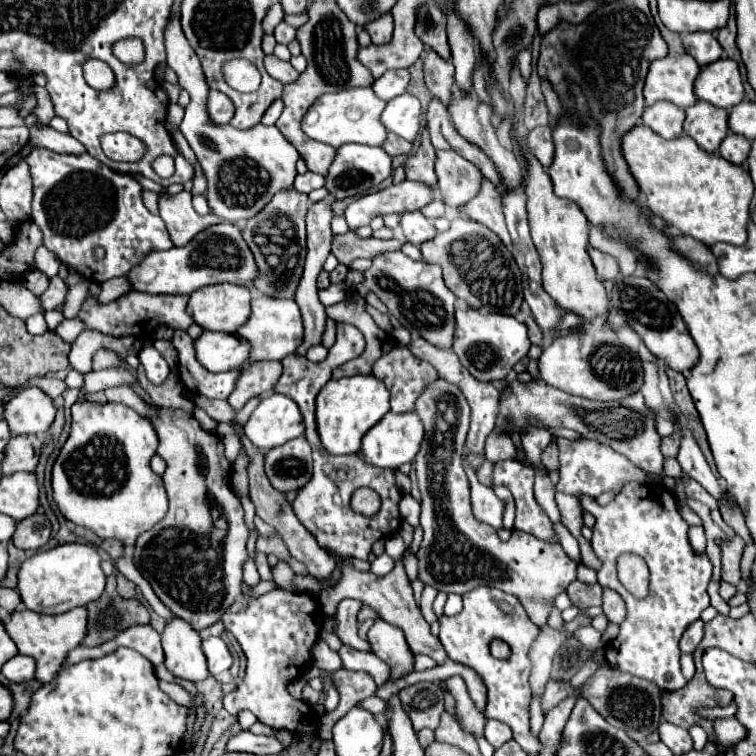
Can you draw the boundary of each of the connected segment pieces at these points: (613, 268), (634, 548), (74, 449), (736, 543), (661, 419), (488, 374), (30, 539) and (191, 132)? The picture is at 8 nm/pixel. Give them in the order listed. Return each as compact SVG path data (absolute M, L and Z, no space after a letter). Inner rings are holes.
M588 247L588 253L590 253L590 259L592 259L600 279L616 279L620 275L618 263L612 255L606 255L606 253L602 253L598 249L592 249L592 247Z
M630 483L614 497L614 501L604 507L600 507L592 497L578 499L584 509L596 517L596 525L592 529L592 547L602 561L598 583L620 593L628 609L618 637L606 645L608 663L648 681L654 681L656 677L654 683L660 689L682 689L686 679L680 671L678 641L684 629L694 623L710 605L710 597L706 593L708 581L712 577L710 559L692 551L688 543L688 523L680 517L678 507L674 503L664 507L664 501L676 501L674 495L658 485ZM626 551L640 555L650 567L650 595L646 599L632 597L616 577L616 559ZM662 675L670 675L670 681Z
M78 401L72 405L72 429L70 429L70 437L68 441L64 443L56 463L54 463L54 469L52 469L52 491L54 491L54 501L58 503L58 509L60 513L72 521L74 525L80 525L80 527L88 527L92 529L98 537L102 539L120 539L124 541L126 545L134 545L136 539L152 529L168 511L168 497L166 497L166 491L164 491L164 483L162 483L162 477L156 475L152 469L150 469L150 459L152 455L156 453L156 447L158 447L158 437L156 437L156 431L154 427L150 425L150 421L146 417L140 417L136 411L130 411L130 407L122 405L122 403L106 403L106 405L98 405L98 403L86 403L86 401Z
M734 535L732 539L722 539L720 549L722 549L722 581L740 585L742 581L740 559L742 559L742 549L744 549L742 537Z
M656 413L656 431L658 431L660 437L666 437L666 435L670 435L674 431L672 421L662 413Z
M458 309L452 349L458 355L460 363L478 381L490 381L490 383L502 381L508 377L512 367L528 355L528 351L530 351L528 329L524 323L516 321L510 315L480 313L478 309L466 309L466 311Z
M34 513L22 521L18 521L14 533L14 545L20 549L40 549L48 543L52 533L52 523L44 513Z
M178 15L166 27L166 53L166 63L176 71L180 87L186 89L190 95L190 103L186 107L180 131L196 153L196 159L208 179L206 197L212 213L230 223L238 219L246 221L258 215L258 211L262 211L262 207L270 203L272 195L284 189L292 189L296 177L296 161L300 157L298 151L292 143L284 139L284 135L276 127L266 127L260 123L248 131L236 131L230 125L212 123L206 111L210 87L204 79L200 59L194 55L194 49L188 45L180 29Z

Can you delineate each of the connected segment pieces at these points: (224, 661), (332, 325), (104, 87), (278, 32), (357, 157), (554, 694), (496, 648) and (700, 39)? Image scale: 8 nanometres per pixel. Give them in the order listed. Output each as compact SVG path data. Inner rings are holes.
M220 637L204 639L202 647L204 647L204 655L208 659L208 669L212 675L218 675L218 673L228 671L232 667L232 663L234 663L232 653L228 651L226 643Z
M329 317L326 320L325 331L322 336L322 344L327 349L330 349L335 342L336 338L336 323Z
M90 59L84 63L84 77L86 77L86 83L98 91L108 91L116 83L112 69L98 59Z
M282 21L282 23L274 29L274 37L276 37L276 41L278 41L278 43L288 45L288 43L296 37L296 29L294 29L294 27L290 27L286 21Z
M342 145L336 151L336 159L330 165L326 177L326 189L334 199L346 199L366 193L370 187L380 185L386 177L390 177L390 155L382 147L368 147L368 145Z
M548 681L546 691L542 695L542 713L546 715L550 711L550 707L556 707L560 701L564 701L566 697L570 697L572 693L576 693L574 687L570 687L568 683L560 683L560 681Z
M492 639L490 641L490 653L498 659L508 659L510 657L510 647L500 639Z
M696 31L684 35L684 49L688 55L692 55L700 67L706 67L720 59L722 47L716 41L716 37L708 31Z

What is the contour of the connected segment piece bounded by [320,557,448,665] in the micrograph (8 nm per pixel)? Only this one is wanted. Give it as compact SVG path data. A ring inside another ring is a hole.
M340 557L338 561L342 565L342 575L340 575L340 581L338 581L336 589L326 589L320 592L320 604L323 610L336 610L338 603L344 597L356 597L362 603L372 605L380 613L380 619L390 621L392 625L400 627L404 631L406 641L408 641L414 655L428 655L437 661L438 665L448 659L442 643L430 633L430 625L424 621L424 617L422 617L422 613L420 613L420 609L418 609L418 605L412 597L412 587L408 583L408 577L406 577L406 571L404 571L404 565L402 565L400 559L396 561L396 567L383 577L378 577L370 571L361 572L356 570L350 564L350 557Z

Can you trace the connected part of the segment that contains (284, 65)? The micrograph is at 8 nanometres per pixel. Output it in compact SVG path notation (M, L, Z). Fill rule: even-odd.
M270 55L264 59L264 65L266 65L268 75L278 79L280 83L292 83L294 79L298 79L298 71L288 61L280 61L278 57Z

